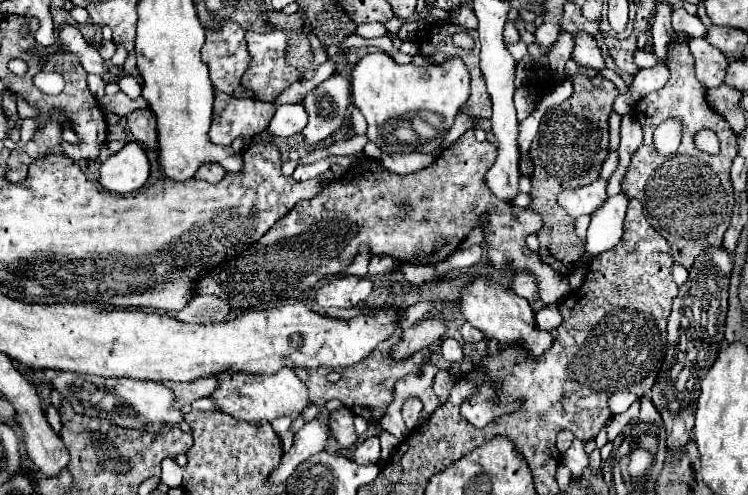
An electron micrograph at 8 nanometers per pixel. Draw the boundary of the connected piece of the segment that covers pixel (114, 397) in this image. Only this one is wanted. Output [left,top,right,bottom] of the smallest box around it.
[51,373,183,431]

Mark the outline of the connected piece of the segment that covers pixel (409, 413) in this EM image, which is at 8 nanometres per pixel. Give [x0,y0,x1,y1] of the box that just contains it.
[403,399,423,431]

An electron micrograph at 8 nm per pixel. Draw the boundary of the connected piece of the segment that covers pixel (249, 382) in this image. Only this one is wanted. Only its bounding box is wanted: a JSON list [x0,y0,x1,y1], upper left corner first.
[211,369,311,421]

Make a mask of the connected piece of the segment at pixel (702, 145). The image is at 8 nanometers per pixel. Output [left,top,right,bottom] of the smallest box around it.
[695,131,719,153]

